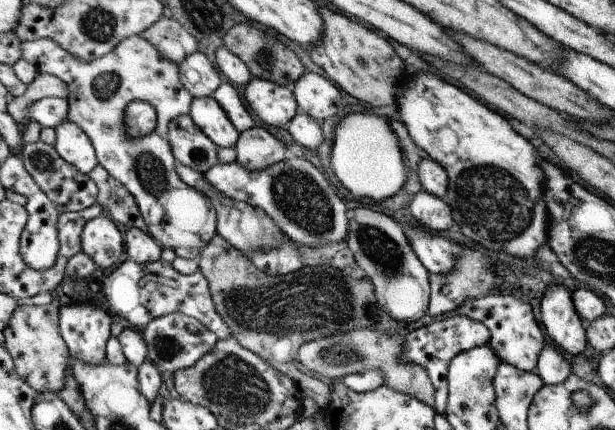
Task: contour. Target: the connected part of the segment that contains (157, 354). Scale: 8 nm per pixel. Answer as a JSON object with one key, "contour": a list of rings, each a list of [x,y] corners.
{"contour":[[[180,313],[158,317],[141,334],[148,346],[148,360],[156,366],[161,376],[173,377],[179,370],[192,368],[218,342],[217,336],[211,330],[192,317]]]}

